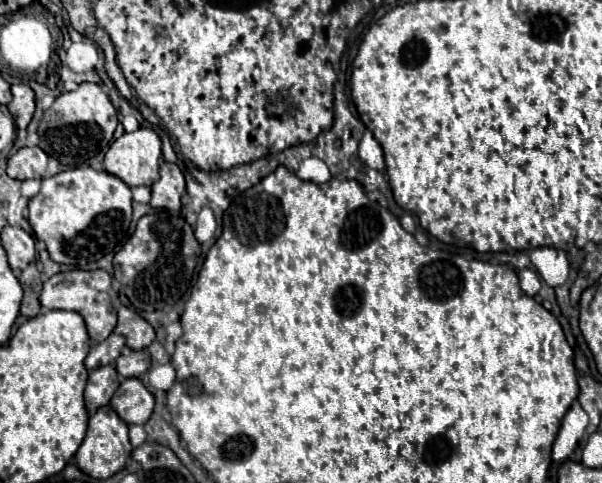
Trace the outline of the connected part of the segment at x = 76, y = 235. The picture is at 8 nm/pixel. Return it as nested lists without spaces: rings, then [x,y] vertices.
[[[76,167],[58,175],[42,179],[42,189],[28,203],[28,221],[34,235],[46,243],[50,259],[64,265],[76,265],[78,269],[112,269],[112,263],[98,263],[102,257],[116,253],[128,241],[128,227],[132,219],[132,189],[106,171],[94,171],[92,167]]]

